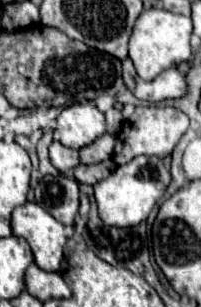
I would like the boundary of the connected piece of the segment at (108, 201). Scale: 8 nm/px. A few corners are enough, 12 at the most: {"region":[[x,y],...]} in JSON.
{"region":[[139,155],[95,185],[111,227],[147,219],[171,183],[161,157]]}

